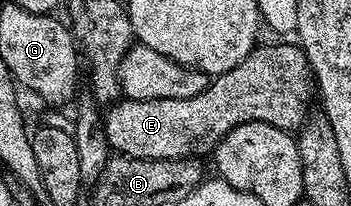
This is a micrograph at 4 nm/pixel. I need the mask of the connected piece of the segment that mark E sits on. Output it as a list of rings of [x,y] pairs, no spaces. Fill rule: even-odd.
[[[292,43],[257,45],[234,69],[215,76],[204,90],[185,99],[130,99],[121,98],[103,112],[104,132],[109,148],[117,156],[142,159],[186,159],[203,157],[215,151],[218,141],[243,123],[262,121],[289,133],[303,127],[310,114],[308,98],[314,95],[314,72],[304,56],[304,48]]]

